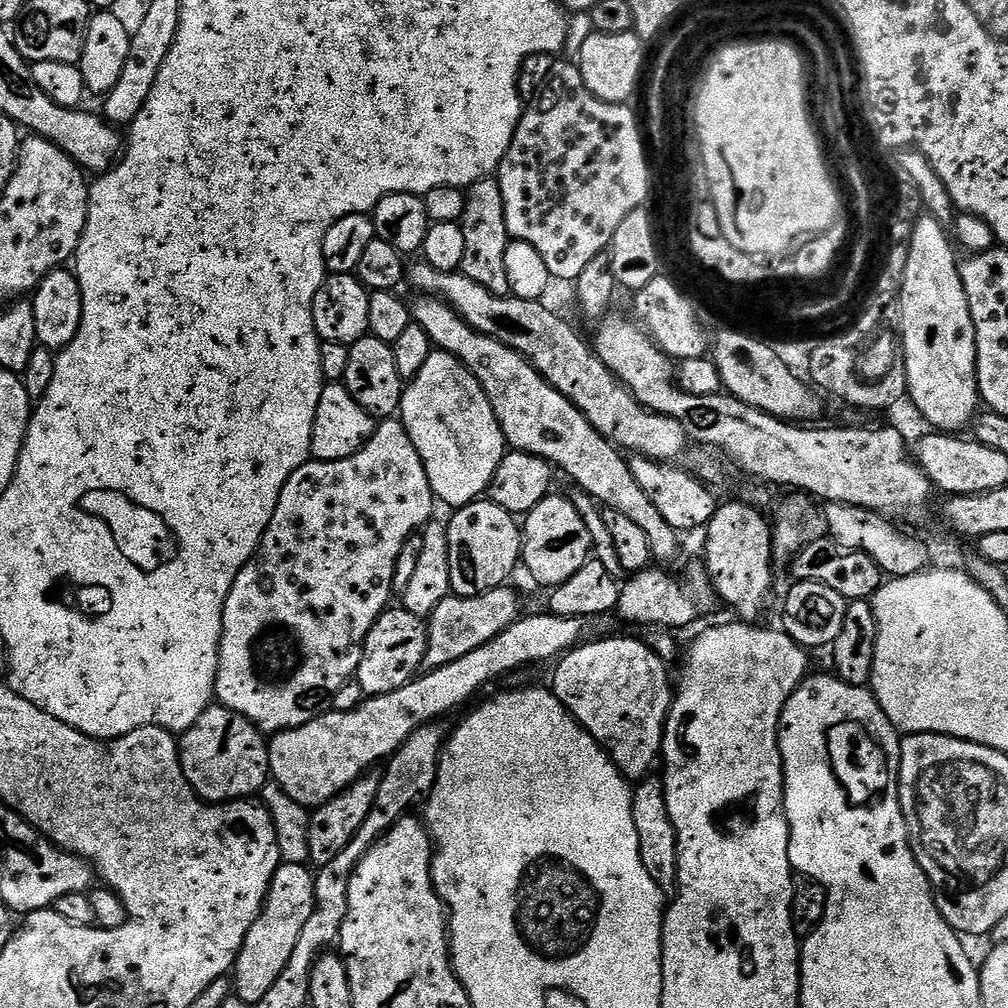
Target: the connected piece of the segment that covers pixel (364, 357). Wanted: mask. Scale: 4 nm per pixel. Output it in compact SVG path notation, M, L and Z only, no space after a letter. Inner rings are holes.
M366 335L350 347L338 342L323 341L320 345L320 361L325 381L342 381L349 394L377 421L395 417L400 410L400 399L404 396L406 381L398 374L394 363L394 350L391 344Z

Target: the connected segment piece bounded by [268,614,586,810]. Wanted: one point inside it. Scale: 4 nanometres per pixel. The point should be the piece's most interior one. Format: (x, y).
(313, 763)

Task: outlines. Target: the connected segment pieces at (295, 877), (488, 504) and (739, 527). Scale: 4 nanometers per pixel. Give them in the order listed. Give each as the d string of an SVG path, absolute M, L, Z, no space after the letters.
M281 863L280 869L272 879L268 896L264 899L264 911L260 913L254 926L250 926L250 934L246 934L246 942L236 956L234 965L235 999L255 1006L258 1002L262 1002L262 998L266 998L268 991L274 987L274 982L278 982L278 974L282 974L282 970L286 970L286 962L290 962L290 954L294 954L294 946L298 946L298 937L301 936L306 922L310 922L310 914L314 914L315 905L316 878L313 869L307 863Z
M487 498L474 500L451 515L452 521L447 521L446 527L452 592L457 596L477 596L505 587L522 560L522 528L517 517Z
M732 500L729 504L721 503L716 513L710 518L706 525L708 537L704 540L703 563L712 584L716 588L717 597L724 600L737 612L739 619L744 622L759 621L764 607L768 604L768 595L772 592L772 525L767 515L763 516L752 504L743 504L740 500Z

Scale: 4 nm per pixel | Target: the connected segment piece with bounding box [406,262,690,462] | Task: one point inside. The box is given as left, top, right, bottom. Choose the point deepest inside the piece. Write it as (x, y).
(566, 361)

